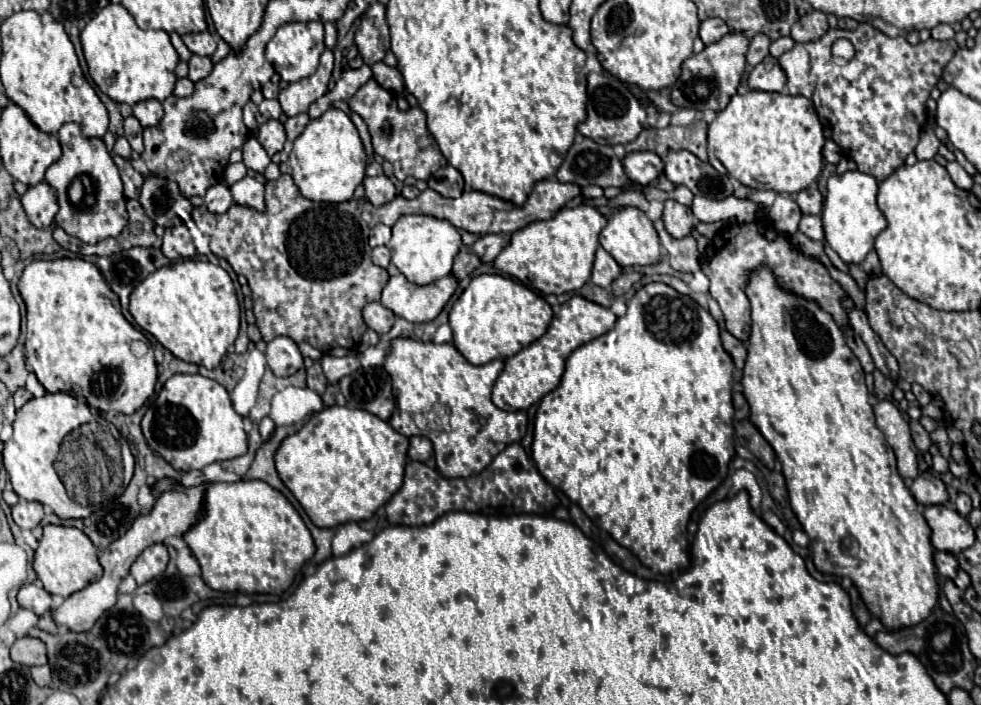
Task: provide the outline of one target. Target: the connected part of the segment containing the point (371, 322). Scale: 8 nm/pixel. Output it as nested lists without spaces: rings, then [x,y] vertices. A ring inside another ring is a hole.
[[[371,302],[363,308],[363,320],[377,334],[385,334],[385,332],[389,332],[389,328],[395,322],[395,314],[391,310],[383,308],[379,302]]]

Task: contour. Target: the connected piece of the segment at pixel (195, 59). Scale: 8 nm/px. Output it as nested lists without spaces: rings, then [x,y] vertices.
[[[191,56],[189,60],[189,80],[197,82],[201,78],[205,78],[213,68],[213,62],[211,58],[205,58],[205,56]]]

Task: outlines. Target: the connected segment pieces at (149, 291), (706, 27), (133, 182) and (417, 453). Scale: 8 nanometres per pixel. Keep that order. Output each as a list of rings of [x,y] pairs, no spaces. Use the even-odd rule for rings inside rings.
[[[181,260],[155,270],[131,292],[131,316],[179,360],[217,368],[239,334],[239,300],[229,274],[211,262]]]
[[[707,18],[707,20],[703,20],[701,26],[699,26],[699,36],[701,36],[703,44],[713,44],[713,42],[717,42],[721,36],[725,36],[727,32],[729,32],[727,24],[725,24],[723,20],[719,20],[719,18]]]
[[[113,156],[119,172],[121,172],[121,180],[125,184],[125,198],[137,198],[141,192],[141,184],[143,184],[143,176],[131,166],[129,160],[121,158],[121,156]]]
[[[411,436],[409,438],[409,458],[425,462],[433,454],[433,446],[425,436]]]

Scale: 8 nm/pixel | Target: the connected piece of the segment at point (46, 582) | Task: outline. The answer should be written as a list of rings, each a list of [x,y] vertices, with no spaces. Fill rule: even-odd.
[[[49,524],[43,528],[43,538],[39,540],[39,548],[35,550],[33,570],[49,594],[67,598],[73,592],[79,592],[87,584],[101,578],[103,568],[97,562],[95,552],[97,552],[97,548],[91,544],[91,540],[81,530]]]

